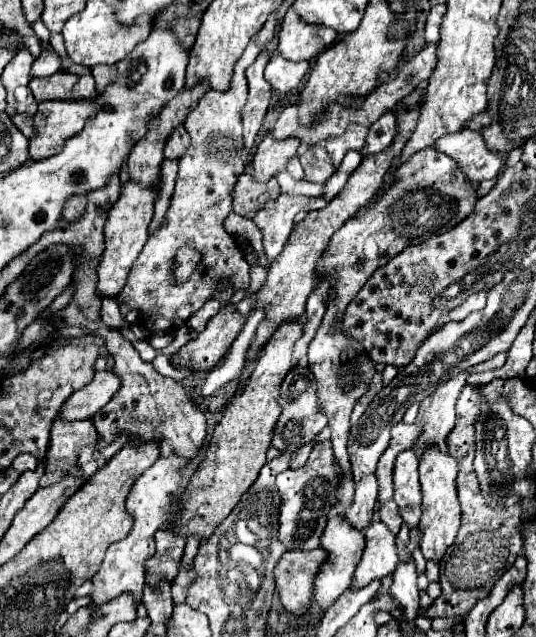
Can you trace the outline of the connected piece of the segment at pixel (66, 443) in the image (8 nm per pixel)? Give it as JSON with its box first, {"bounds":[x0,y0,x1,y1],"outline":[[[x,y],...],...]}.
{"bounds":[40,417,98,487],"outline":[[[56,417],[52,425],[50,449],[46,453],[46,473],[40,479],[40,487],[48,487],[58,483],[66,471],[78,471],[74,467],[74,459],[78,459],[78,451],[82,447],[94,447],[98,443],[98,433],[92,425],[92,419],[64,423]]]}

